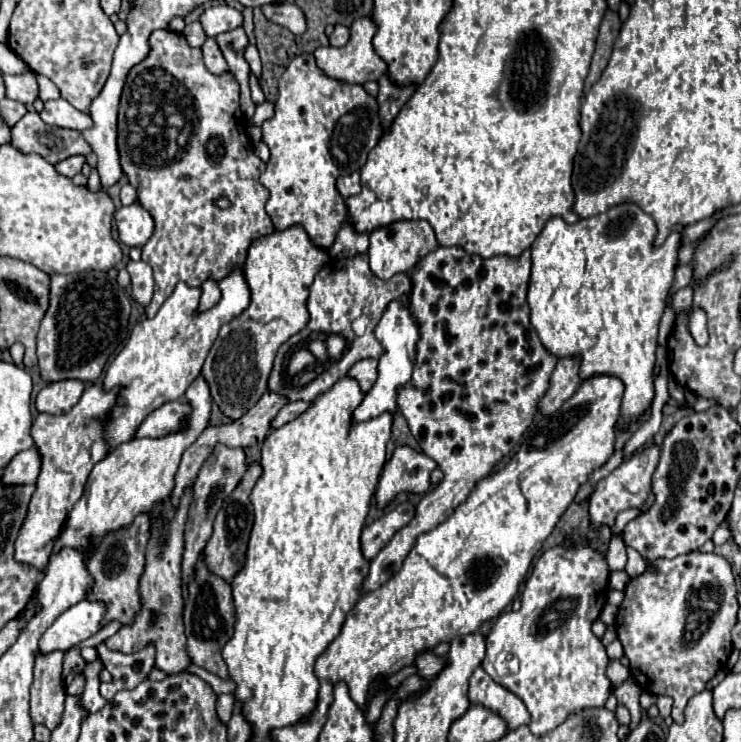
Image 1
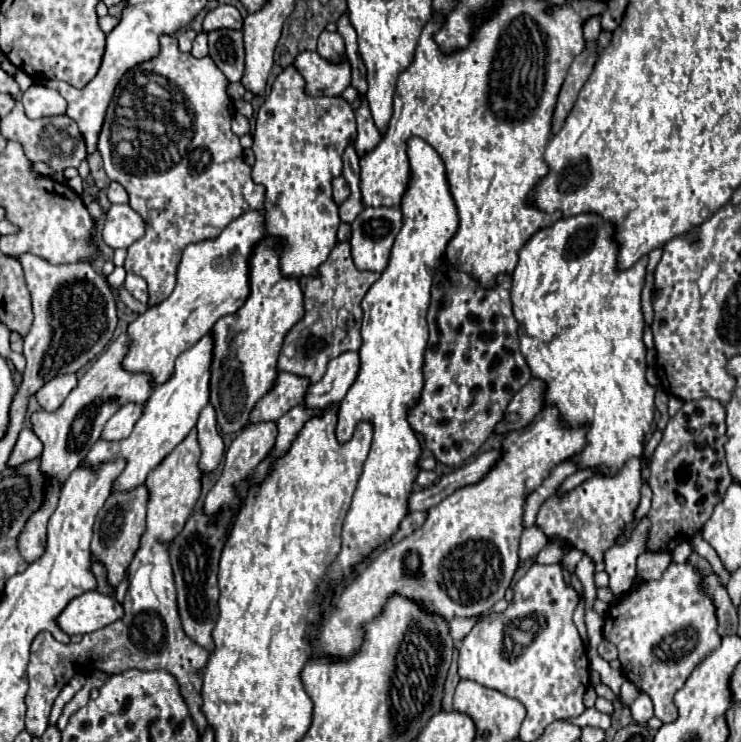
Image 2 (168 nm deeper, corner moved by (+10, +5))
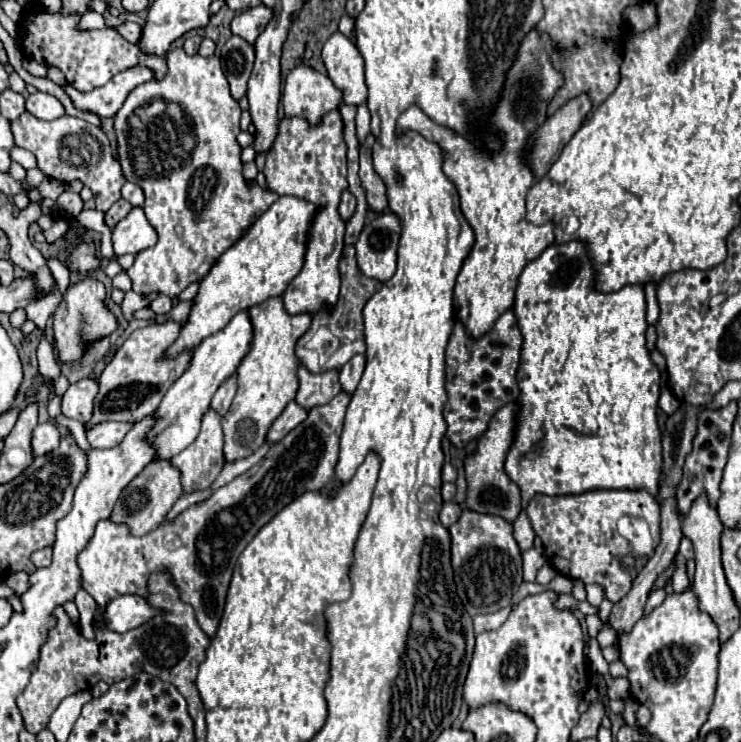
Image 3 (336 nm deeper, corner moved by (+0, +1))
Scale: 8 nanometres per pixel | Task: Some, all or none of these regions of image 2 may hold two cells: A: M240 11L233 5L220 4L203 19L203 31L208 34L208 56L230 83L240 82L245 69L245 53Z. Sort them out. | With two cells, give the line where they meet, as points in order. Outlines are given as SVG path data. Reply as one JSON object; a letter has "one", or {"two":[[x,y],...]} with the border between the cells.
{"A":{"two":[[241,30],[217,28],[208,34]]}}

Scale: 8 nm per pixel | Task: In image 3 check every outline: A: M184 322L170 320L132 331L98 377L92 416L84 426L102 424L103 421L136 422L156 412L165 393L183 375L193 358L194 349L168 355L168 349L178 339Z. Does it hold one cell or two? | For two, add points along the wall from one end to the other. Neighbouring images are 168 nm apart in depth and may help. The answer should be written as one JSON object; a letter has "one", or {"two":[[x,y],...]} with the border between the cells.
{"A":"one"}

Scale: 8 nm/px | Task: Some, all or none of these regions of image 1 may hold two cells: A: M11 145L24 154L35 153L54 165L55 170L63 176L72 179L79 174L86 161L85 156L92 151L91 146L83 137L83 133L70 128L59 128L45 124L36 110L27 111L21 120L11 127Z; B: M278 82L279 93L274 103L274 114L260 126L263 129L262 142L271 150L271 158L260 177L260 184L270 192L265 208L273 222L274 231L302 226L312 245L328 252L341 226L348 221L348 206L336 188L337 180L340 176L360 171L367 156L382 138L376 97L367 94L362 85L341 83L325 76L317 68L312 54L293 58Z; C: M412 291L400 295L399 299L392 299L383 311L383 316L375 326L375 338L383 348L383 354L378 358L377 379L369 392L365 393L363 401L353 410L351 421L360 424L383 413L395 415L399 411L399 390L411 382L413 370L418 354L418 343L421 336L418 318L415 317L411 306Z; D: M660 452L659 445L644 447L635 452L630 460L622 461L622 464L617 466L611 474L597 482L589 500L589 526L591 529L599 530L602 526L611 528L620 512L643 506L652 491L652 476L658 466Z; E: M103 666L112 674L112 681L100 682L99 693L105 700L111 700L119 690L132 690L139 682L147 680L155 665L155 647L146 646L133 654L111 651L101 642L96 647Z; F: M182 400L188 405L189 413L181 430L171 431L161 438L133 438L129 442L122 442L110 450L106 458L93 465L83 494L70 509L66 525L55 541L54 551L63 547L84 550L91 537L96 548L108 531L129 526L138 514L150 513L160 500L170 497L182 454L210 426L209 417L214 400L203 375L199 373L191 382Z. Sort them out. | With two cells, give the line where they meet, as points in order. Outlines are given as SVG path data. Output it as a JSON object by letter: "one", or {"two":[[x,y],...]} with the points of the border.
{"A":{"two":[[84,157],[79,154],[71,155],[53,164]]},"B":"one","C":"one","D":"one","E":"one","F":"one"}

